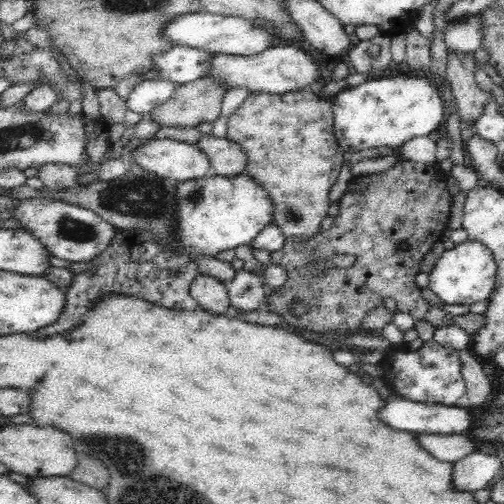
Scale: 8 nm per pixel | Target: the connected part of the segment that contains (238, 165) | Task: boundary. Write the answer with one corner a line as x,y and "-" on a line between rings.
210,134
201,135
194,145
207,156
211,174
233,177
244,172
245,153
234,141

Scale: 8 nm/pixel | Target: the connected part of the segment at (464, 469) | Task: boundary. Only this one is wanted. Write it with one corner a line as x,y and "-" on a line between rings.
478,449
453,466
451,474
453,488
457,492
476,492
480,488
485,488
494,478
500,470
501,461

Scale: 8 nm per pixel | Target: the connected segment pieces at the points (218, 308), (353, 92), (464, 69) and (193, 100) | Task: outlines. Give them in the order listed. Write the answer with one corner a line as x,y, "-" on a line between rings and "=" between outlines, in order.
198,275
190,284
190,294
208,312
224,315
229,308
229,290
226,284
208,275
=
400,75
398,78
368,80
344,88
331,101
333,135
343,154
354,154
368,148
392,148
411,138
428,136
442,122
442,100
438,90
425,78
=
448,54
448,80
451,94
454,97
456,111
460,122
475,124
484,114
487,100
491,94
482,91
472,78
474,64
470,56
464,54
=
200,78
188,84
179,85
174,94
160,106
150,110
149,115
152,122
159,128
190,128
197,127
201,122
216,122
220,118
220,107
223,94
226,92
219,80
211,78

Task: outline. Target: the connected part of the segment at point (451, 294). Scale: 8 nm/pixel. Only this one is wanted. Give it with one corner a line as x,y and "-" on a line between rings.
466,240
462,244
454,245
450,250
445,250
440,258
433,262
428,272
427,289
443,304
469,307
476,302
487,300
493,290
496,271
497,264
492,252
478,241

